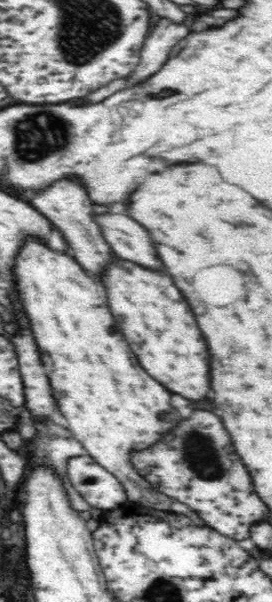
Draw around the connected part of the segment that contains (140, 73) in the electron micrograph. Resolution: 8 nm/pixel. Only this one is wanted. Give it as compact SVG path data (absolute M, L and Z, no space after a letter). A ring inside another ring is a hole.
M161 18L157 22L157 26L151 30L149 38L145 40L145 46L140 52L139 66L131 74L129 84L137 84L137 82L149 78L153 72L157 72L165 64L165 60L169 58L173 46L179 40L183 40L187 34L189 34L187 26L175 24L175 22L167 20L167 18Z

